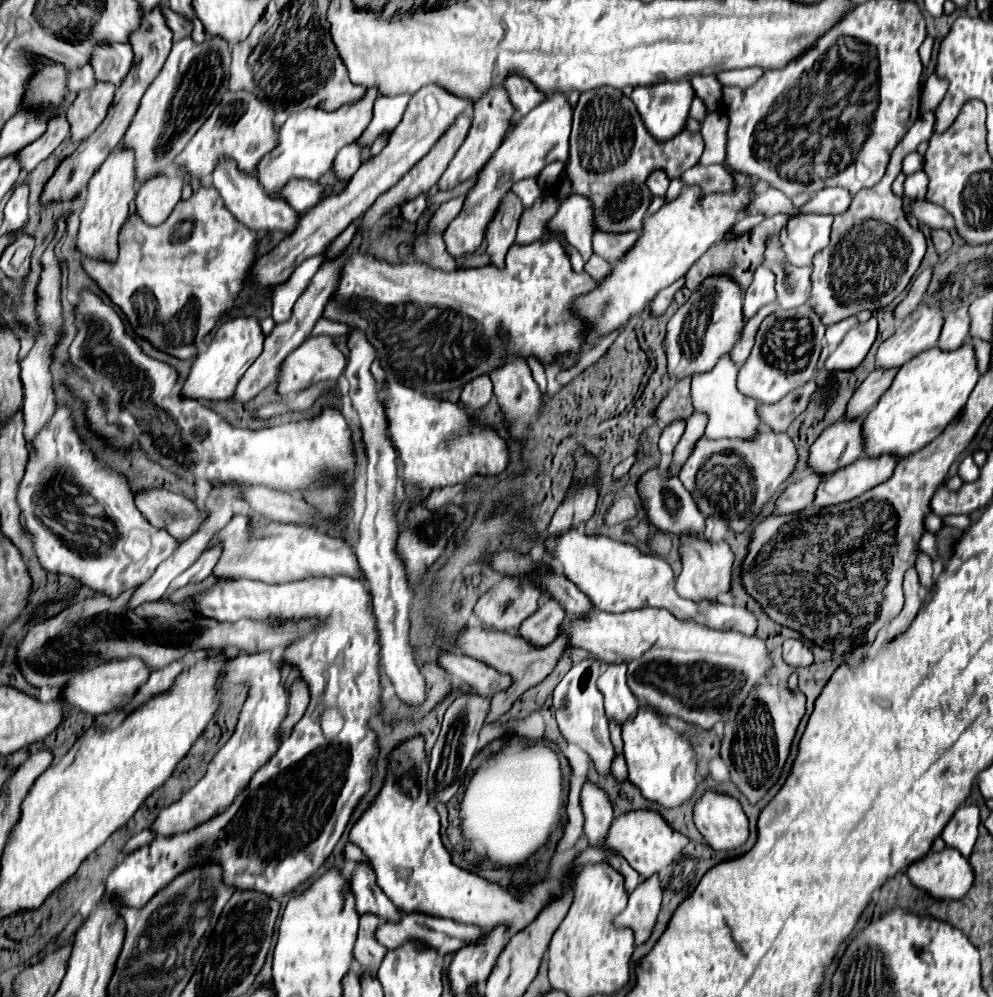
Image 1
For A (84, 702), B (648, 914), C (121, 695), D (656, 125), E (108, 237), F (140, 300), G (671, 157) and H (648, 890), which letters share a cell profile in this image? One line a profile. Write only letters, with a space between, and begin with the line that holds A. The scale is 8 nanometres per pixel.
A C
B H
D
E
F
G

